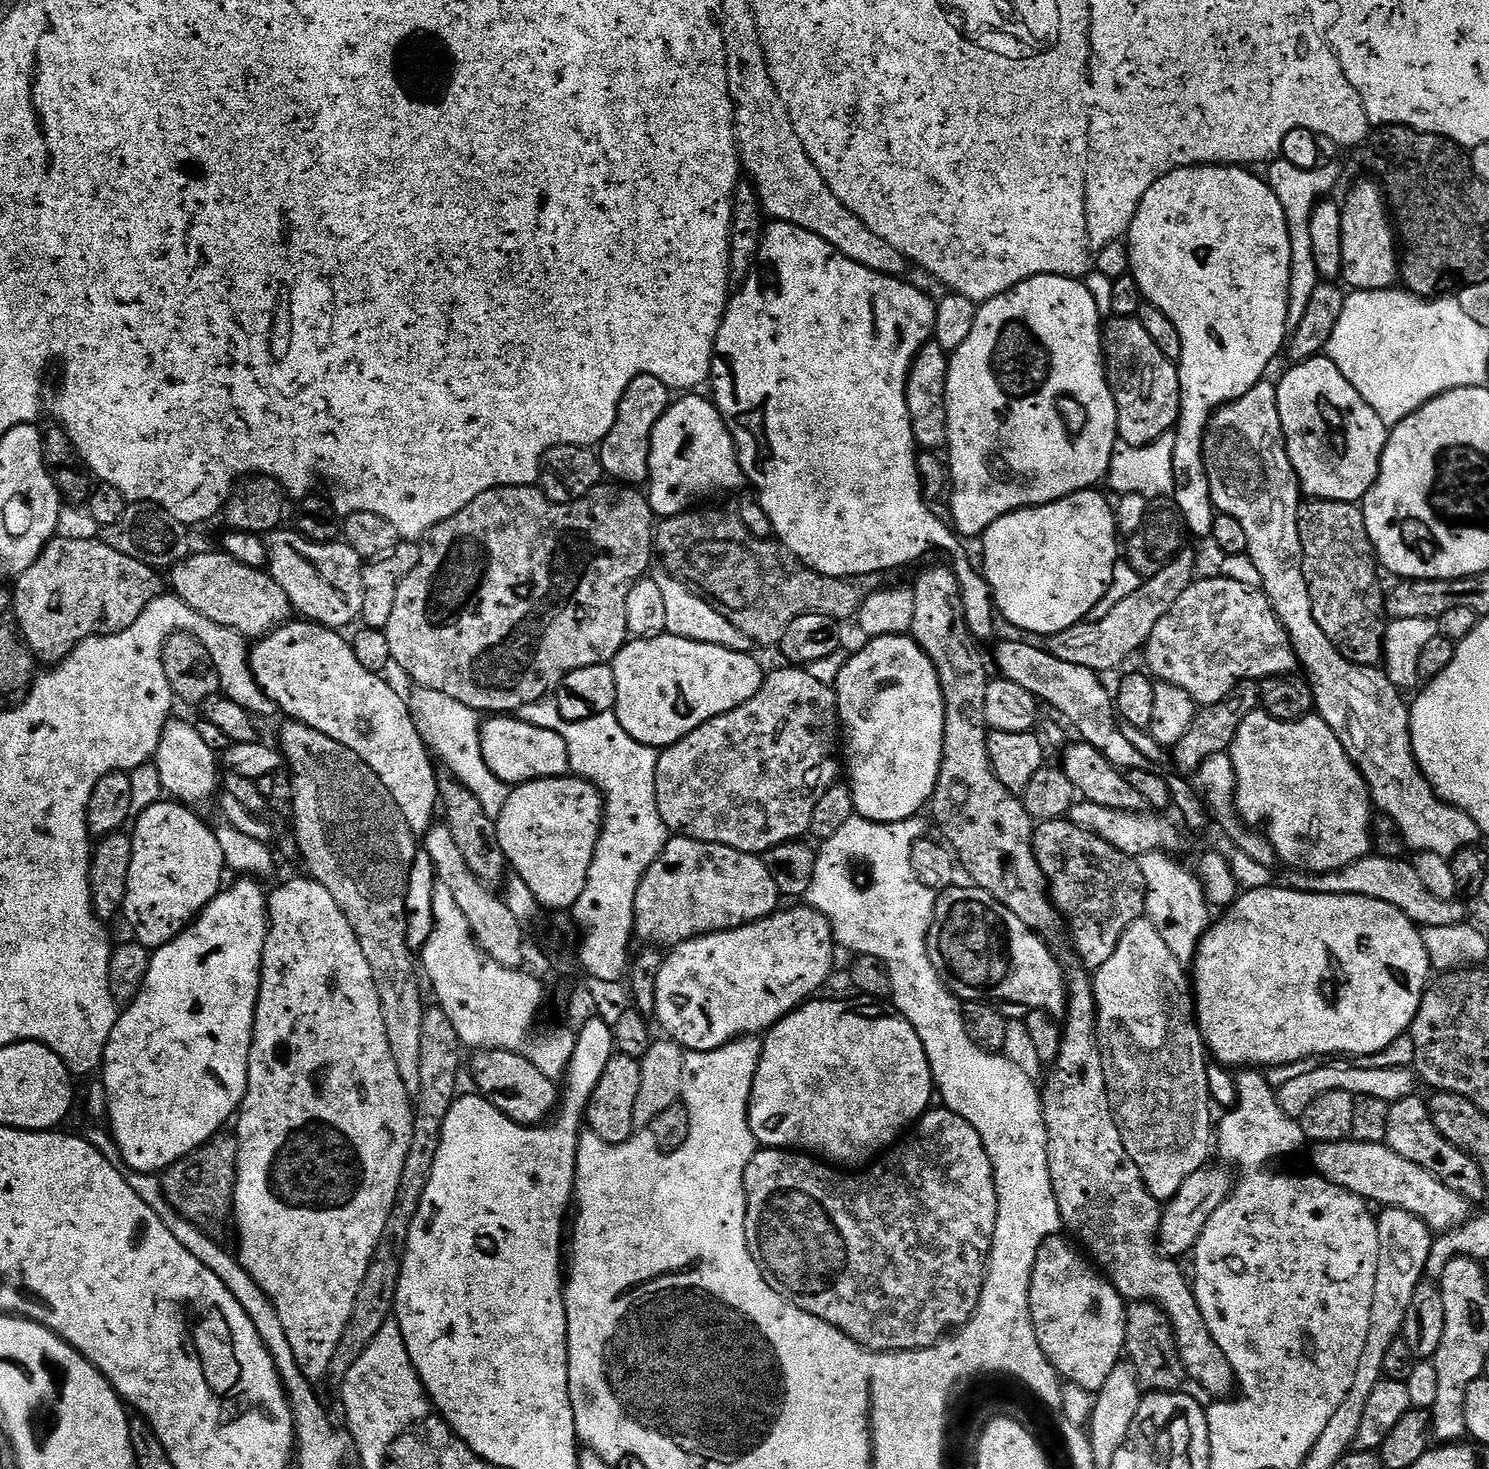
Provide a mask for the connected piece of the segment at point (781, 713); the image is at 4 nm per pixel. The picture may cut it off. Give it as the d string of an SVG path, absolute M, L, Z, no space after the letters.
M783 667L765 675L763 686L750 702L698 726L698 730L660 752L656 801L669 833L763 854L779 844L799 841L803 837L800 835L808 832L810 814L814 814L818 798L838 780L840 717L836 715L835 691L829 685L827 688L803 667Z

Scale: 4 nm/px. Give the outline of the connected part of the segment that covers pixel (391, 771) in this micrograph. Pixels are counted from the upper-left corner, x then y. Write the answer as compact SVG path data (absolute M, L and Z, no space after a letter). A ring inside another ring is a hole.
M289 622L283 627L257 639L250 652L252 677L264 695L272 701L277 709L285 712L288 720L297 720L299 724L310 726L326 738L334 738L346 750L358 754L374 774L390 790L390 798L402 810L402 818L406 818L406 826L417 834L431 831L438 816L438 801L440 786L438 775L432 766L433 757L428 751L428 745L420 736L416 724L412 721L412 710L407 699L404 700L384 681L383 675L366 670L366 666L354 658L354 650L347 639L343 640L339 631L325 628L322 624L311 622Z

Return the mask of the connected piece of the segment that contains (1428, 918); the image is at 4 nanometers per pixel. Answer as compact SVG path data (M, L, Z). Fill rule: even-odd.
M1375 854L1363 856L1354 861L1350 866L1340 868L1337 872L1324 872L1321 874L1292 874L1286 880L1287 887L1294 888L1298 892L1317 892L1318 894L1342 894L1343 896L1361 896L1362 898L1374 898L1378 902L1386 902L1406 914L1412 923L1421 929L1430 926L1454 926L1463 924L1469 919L1468 912L1460 905L1459 899L1442 900L1434 898L1426 886L1422 886L1422 880L1414 871L1407 859L1391 860Z

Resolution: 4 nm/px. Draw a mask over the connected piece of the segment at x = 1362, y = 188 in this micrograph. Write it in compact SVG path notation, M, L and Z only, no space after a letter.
M1372 180L1358 183L1343 201L1341 279L1355 291L1392 288L1399 279L1398 240L1383 189Z

